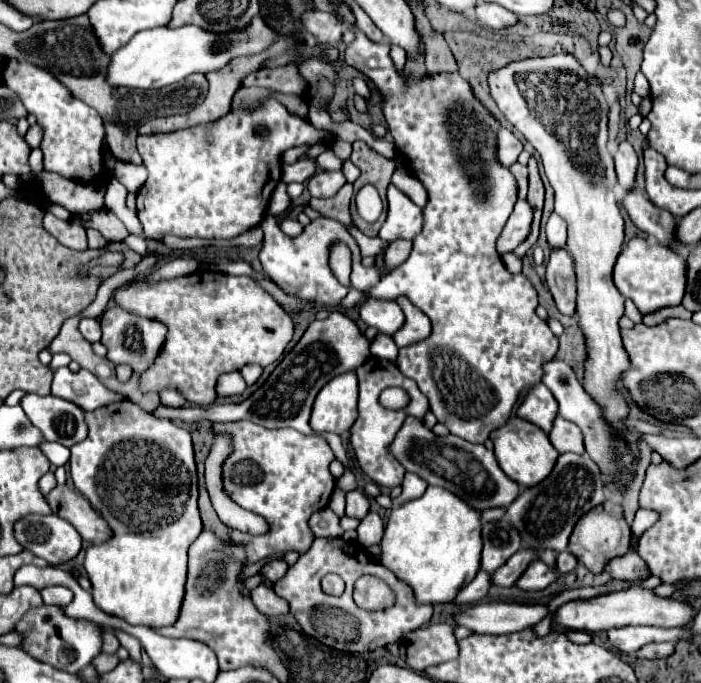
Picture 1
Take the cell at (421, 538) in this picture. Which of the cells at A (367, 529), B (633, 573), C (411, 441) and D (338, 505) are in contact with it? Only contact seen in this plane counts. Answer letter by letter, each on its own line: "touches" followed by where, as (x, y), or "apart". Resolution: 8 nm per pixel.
A: touches (383, 533)
B: apart
C: touches (457, 495)
D: apart

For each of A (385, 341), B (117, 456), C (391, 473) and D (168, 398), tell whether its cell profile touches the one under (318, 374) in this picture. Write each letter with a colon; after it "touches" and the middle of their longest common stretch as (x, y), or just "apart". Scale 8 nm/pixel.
A: touches (369, 349)
B: touches (164, 418)
C: touches (362, 363)
D: touches (173, 406)

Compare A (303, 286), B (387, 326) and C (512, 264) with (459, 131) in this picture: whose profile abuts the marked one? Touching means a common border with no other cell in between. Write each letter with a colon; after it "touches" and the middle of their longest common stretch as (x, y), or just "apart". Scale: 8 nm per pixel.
A: touches (350, 272)
B: touches (377, 298)
C: touches (507, 269)

